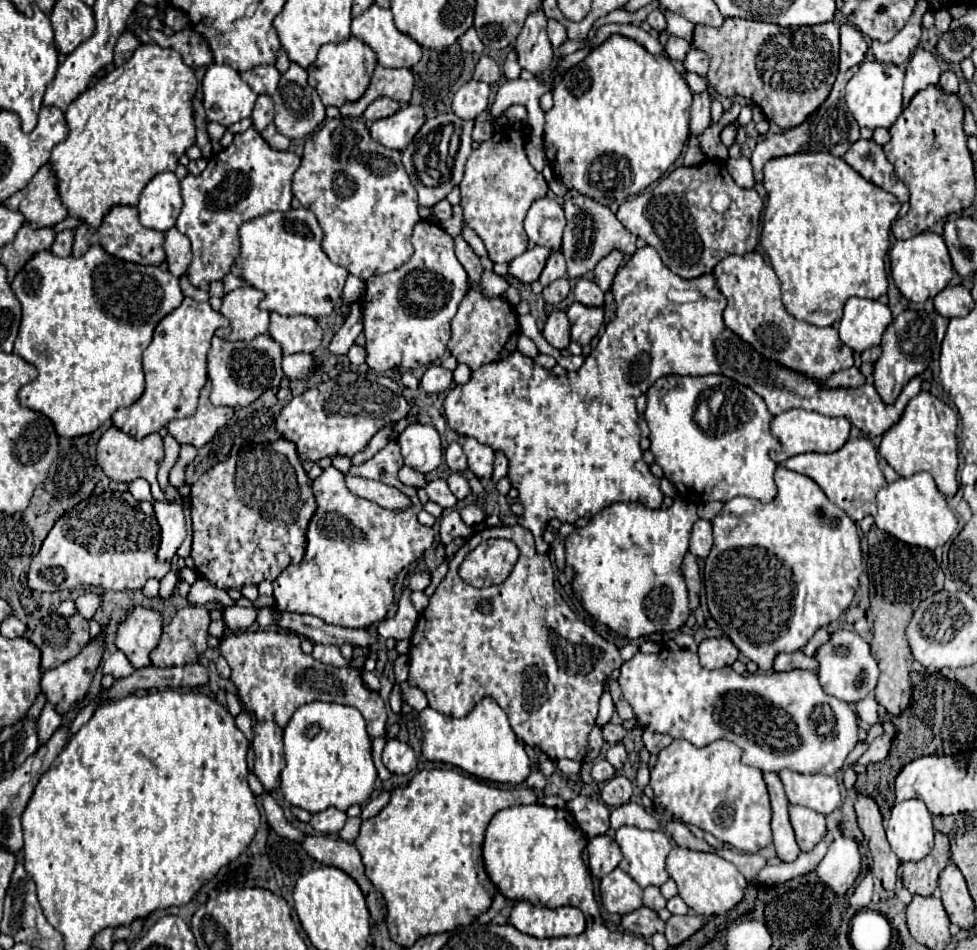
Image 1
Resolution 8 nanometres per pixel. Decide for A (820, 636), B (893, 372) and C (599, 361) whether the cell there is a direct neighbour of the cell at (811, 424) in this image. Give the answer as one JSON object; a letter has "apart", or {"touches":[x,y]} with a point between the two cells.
{"A":"apart","B":"apart","C":{"touches":[816,412]}}

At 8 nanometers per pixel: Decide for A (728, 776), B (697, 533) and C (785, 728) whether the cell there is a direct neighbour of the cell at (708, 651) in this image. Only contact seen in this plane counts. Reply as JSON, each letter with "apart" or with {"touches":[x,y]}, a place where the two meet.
{"A":"apart","B":"apart","C":{"touches":[707,668]}}

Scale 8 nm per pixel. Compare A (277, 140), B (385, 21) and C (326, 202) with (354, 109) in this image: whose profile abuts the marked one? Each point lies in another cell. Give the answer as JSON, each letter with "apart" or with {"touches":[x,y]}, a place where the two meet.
{"A":"apart","B":{"touches":[393,68]},"C":{"touches":[351,117]}}

